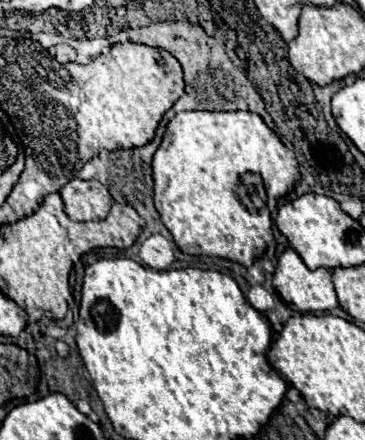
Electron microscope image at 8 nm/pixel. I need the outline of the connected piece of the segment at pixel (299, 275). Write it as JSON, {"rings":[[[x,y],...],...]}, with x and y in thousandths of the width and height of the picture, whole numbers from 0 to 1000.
{"rings":[[[784,566],[762,584],[762,602],[756,602],[745,643],[762,661],[762,670],[778,680],[778,689],[805,707],[871,711],[871,707],[904,707],[915,698],[926,698],[926,675],[921,675],[921,661],[915,661],[915,648],[910,648],[904,616],[899,611],[849,616],[805,566]]]}

